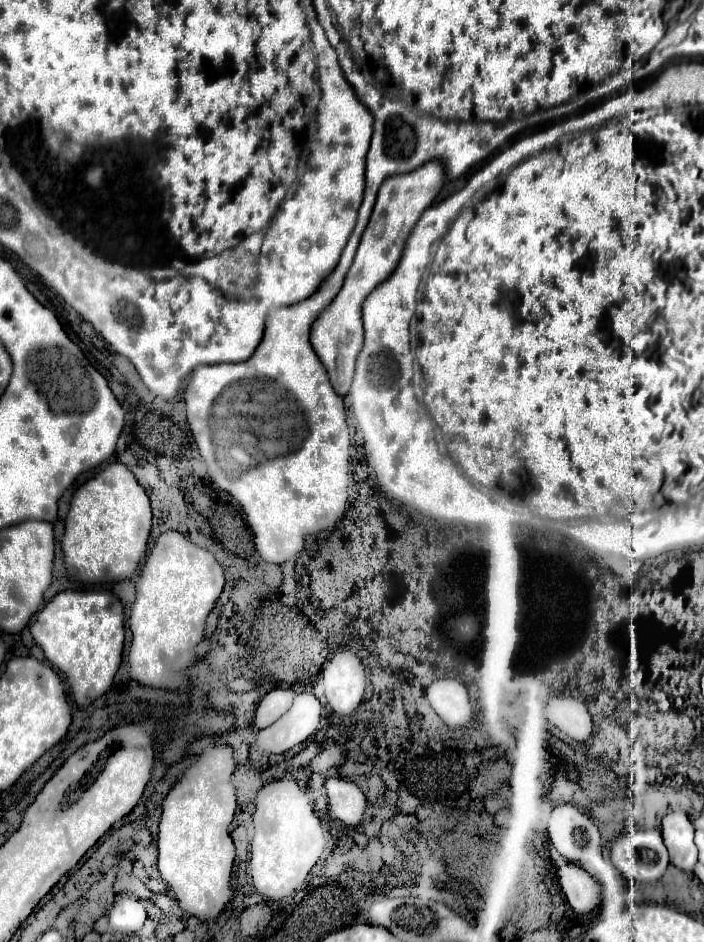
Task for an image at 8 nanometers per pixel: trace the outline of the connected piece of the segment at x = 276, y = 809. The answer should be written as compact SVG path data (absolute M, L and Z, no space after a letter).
M291 775L263 785L255 799L253 821L255 837L251 843L249 869L255 891L271 901L293 895L303 887L307 873L325 849L325 833L317 833L321 819L315 815L305 789Z

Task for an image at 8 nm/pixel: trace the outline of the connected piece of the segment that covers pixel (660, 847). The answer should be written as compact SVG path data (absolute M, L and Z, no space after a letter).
M641 829L621 835L611 845L611 861L627 879L655 883L669 865L669 853L659 829Z

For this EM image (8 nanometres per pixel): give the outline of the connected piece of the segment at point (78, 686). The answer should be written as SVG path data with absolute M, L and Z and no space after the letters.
M61 591L39 613L31 625L35 643L43 649L49 663L63 671L73 701L87 709L97 697L109 691L121 665L125 641L125 615L121 601L111 591Z

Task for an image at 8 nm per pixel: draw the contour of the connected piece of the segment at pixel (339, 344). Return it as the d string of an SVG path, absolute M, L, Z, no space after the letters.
M371 217L369 225L361 237L357 255L353 259L353 265L349 269L349 273L345 275L343 287L337 293L337 297L333 299L333 303L329 303L325 307L323 313L319 313L319 317L313 321L311 325L311 345L315 349L315 353L319 355L321 363L325 365L331 385L339 395L347 395L351 381L353 381L353 371L355 371L355 359L359 355L359 351L363 349L363 321L361 321L361 305L367 299L367 295L381 285L397 267L405 241L411 235L415 223L419 221L419 217Z

